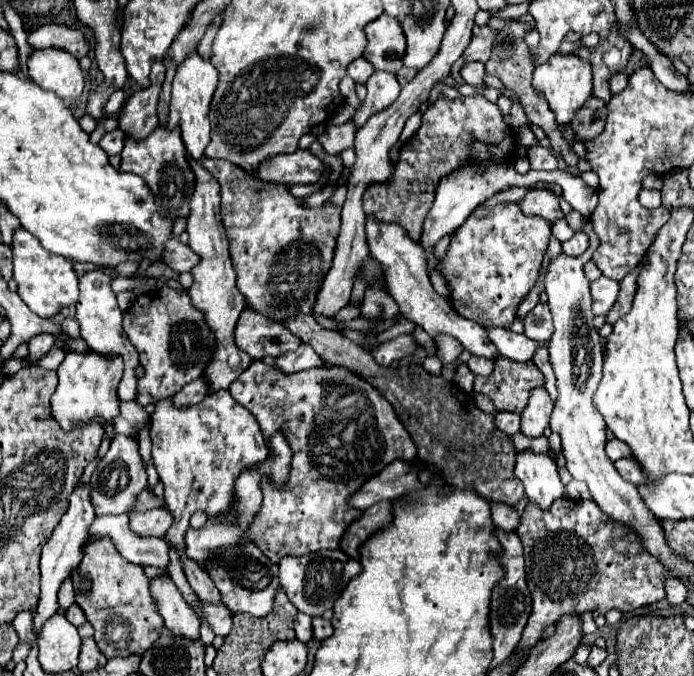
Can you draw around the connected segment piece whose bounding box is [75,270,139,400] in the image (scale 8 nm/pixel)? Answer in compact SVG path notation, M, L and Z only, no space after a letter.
M91 270L91 272L85 272L83 276L79 276L79 288L81 288L81 294L79 294L79 300L77 300L77 322L81 326L81 338L89 344L91 350L99 352L99 354L105 354L105 356L121 356L123 362L125 362L125 372L123 372L123 378L119 382L119 400L133 400L135 398L135 390L137 390L137 378L135 378L135 366L139 364L139 358L137 358L137 350L135 346L129 342L127 334L123 334L123 328L121 328L121 318L123 318L123 312L119 310L117 306L117 298L111 290L111 278L103 272L103 270Z

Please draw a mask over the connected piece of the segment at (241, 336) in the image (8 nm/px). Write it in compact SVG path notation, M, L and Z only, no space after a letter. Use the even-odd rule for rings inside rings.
M245 308L239 316L235 326L235 344L253 360L261 360L265 356L277 358L301 346L299 338L295 338L283 324L257 314L251 308Z

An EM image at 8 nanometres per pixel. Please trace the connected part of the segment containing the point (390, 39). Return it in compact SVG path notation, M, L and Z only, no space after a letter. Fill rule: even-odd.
M381 14L375 22L365 26L365 34L367 52L363 52L363 58L367 58L375 70L395 74L403 66L401 58L405 54L405 36L399 22L387 14Z

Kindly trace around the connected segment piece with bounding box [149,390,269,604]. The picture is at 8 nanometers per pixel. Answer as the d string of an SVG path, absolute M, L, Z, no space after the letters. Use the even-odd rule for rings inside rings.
M229 390L211 392L203 402L195 406L175 406L173 398L163 398L155 402L155 412L151 414L151 442L153 442L153 464L161 482L165 484L165 502L175 516L175 524L167 532L165 540L179 548L183 560L183 570L193 592L203 602L221 602L221 594L211 582L209 574L203 572L185 554L185 532L189 528L189 516L197 508L205 510L209 516L219 514L231 506L233 482L237 474L253 464L267 458L267 446L259 424L253 414L231 398ZM215 498L215 510L211 510L211 500Z

